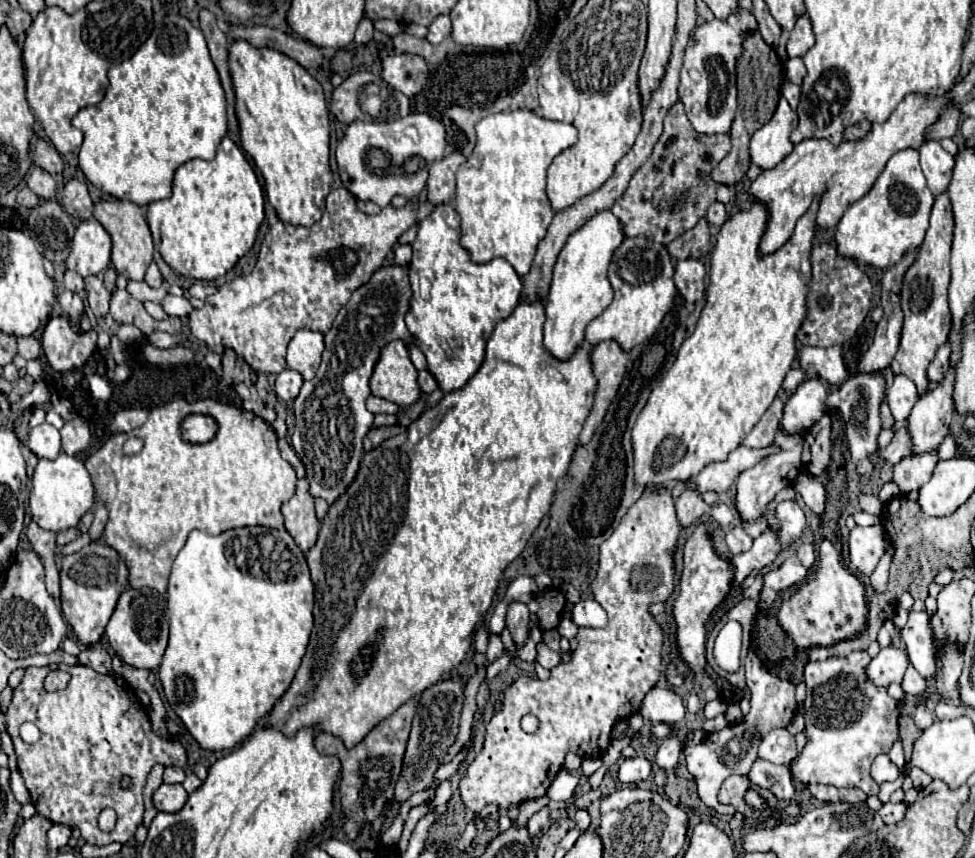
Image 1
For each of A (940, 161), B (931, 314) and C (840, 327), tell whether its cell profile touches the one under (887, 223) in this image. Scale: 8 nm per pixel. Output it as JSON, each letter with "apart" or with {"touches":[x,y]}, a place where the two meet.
{"A":{"touches":[924,175]},"B":{"touches":[928,223]},"C":{"touches":[847,256]}}

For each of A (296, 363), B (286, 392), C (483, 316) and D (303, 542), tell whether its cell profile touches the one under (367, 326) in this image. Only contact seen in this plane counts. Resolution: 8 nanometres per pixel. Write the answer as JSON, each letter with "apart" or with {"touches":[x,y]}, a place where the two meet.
{"A":{"touches":[319,361]},"B":{"touches":[297,393]},"C":{"touches":[409,306]},"D":{"touches":[307,489]}}

